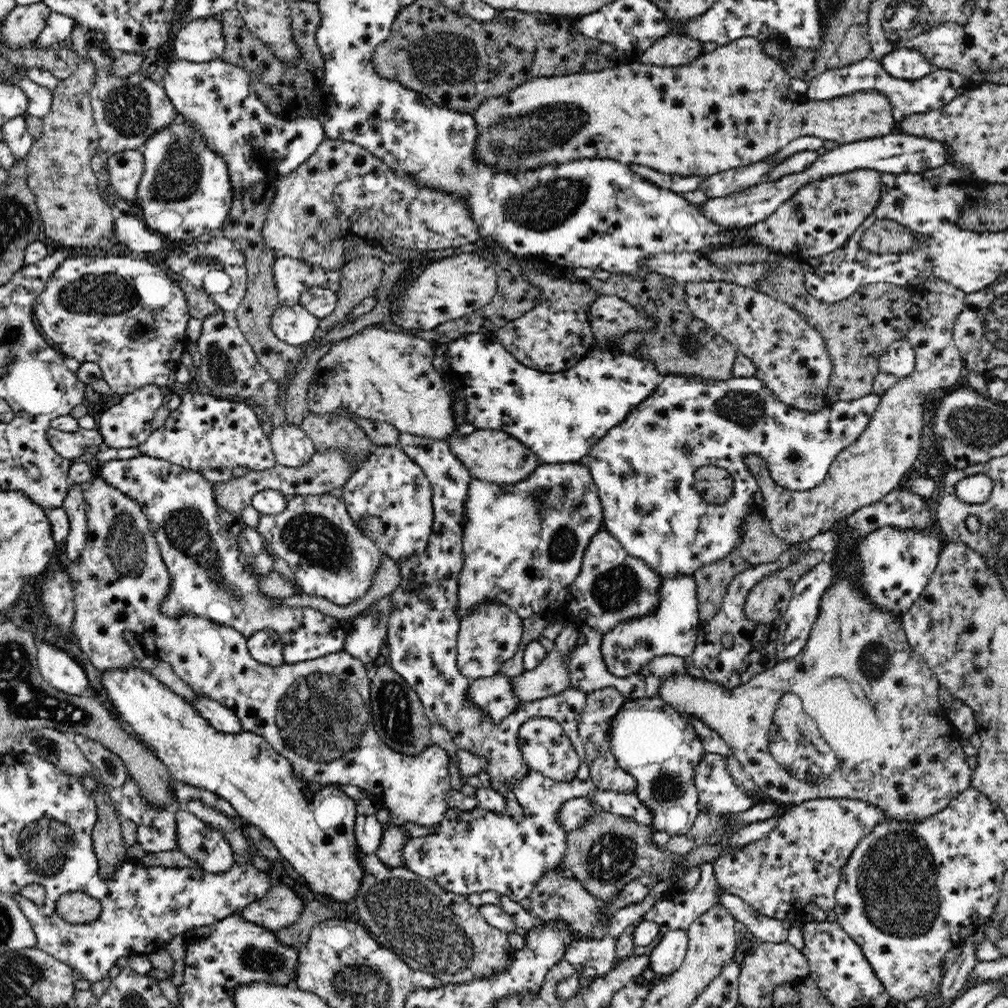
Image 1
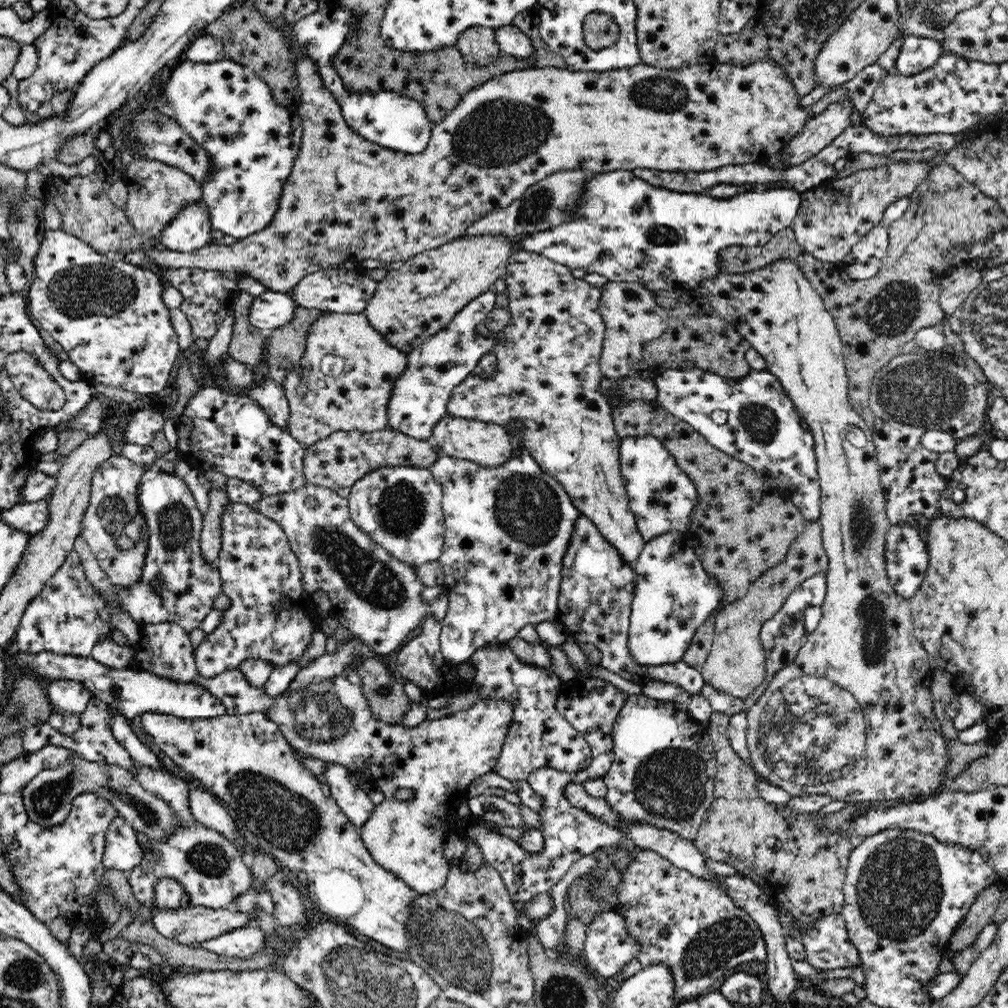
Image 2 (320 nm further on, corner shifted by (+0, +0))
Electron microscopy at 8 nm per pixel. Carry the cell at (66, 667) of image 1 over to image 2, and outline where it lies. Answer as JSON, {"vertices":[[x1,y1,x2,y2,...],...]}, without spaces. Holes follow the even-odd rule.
{"vertices":[[61,679,45,685,49,702,57,709,70,713,85,713,91,700,91,693,82,683]]}

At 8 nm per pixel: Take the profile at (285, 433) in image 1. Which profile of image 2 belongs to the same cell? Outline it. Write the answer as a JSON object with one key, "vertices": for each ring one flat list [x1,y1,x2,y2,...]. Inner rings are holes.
{"vertices":[[262,378,262,382,254,385,247,395,252,397,268,413,272,423,287,430,290,407,283,385,276,383,274,379]]}

